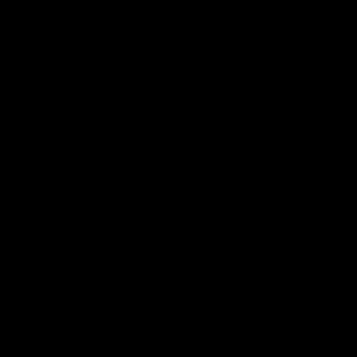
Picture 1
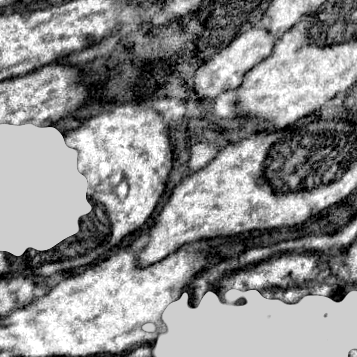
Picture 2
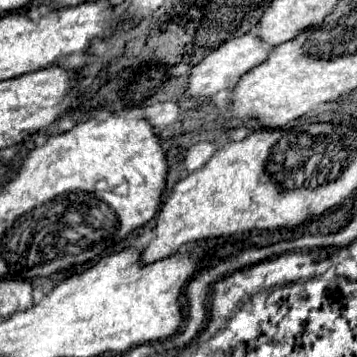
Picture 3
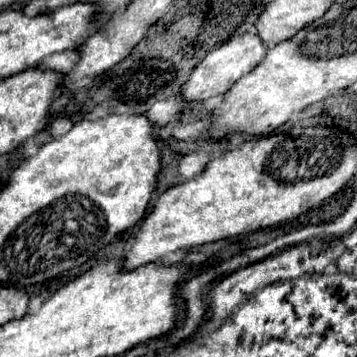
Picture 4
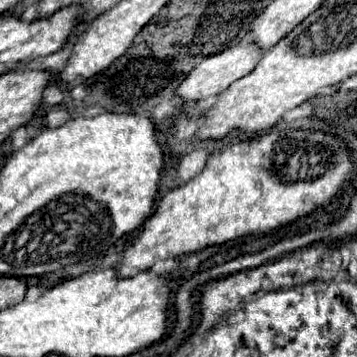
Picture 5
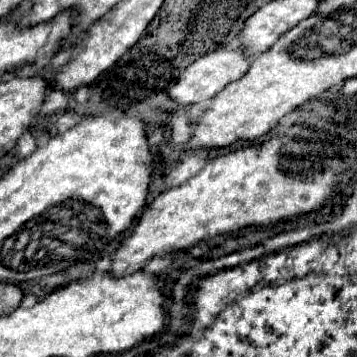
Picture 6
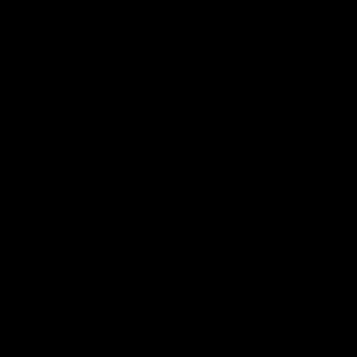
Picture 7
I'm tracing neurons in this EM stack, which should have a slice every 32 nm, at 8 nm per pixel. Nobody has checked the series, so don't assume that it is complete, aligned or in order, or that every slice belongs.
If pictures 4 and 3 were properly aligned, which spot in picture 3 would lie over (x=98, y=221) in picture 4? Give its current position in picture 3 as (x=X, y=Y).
(x=108, y=219)

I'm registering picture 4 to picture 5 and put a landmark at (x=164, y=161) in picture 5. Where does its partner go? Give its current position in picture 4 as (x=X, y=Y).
(x=156, y=161)

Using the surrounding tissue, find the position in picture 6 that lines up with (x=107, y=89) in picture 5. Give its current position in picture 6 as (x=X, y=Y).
(x=109, y=89)

